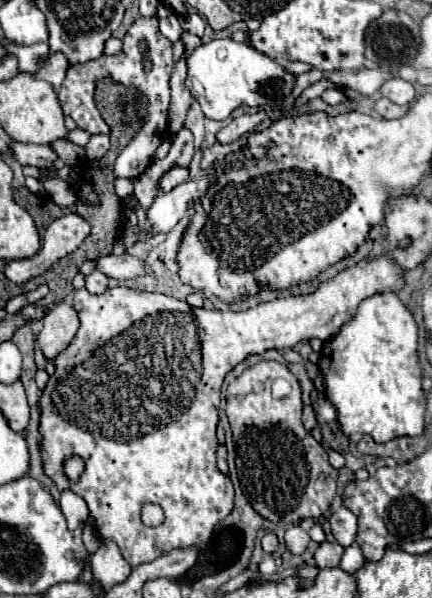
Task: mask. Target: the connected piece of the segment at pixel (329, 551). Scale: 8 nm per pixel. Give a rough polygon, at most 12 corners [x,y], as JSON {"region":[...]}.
{"region":[[325,542],[315,552],[323,568],[338,566],[344,547]]}

